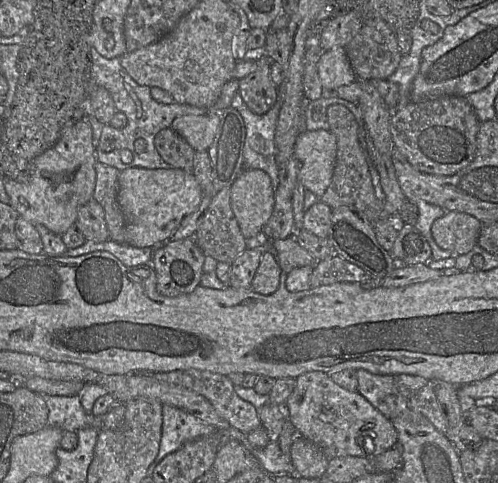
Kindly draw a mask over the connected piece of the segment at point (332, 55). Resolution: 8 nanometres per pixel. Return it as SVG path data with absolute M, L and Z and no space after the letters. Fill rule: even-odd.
M340 46L323 50L317 62L317 69L325 92L332 92L358 79L349 63L345 48Z

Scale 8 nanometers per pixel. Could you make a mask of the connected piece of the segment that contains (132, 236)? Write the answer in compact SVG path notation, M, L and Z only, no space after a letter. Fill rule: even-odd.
M132 167L120 172L117 184L117 201L125 217L125 244L139 248L171 240L182 221L198 210L203 197L192 172L182 169Z

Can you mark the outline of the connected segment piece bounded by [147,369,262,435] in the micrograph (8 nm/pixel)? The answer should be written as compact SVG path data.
M198 369L155 372L147 375L171 385L190 389L204 396L212 404L216 412L225 419L231 427L245 435L262 427L262 423L257 415L257 409L251 403L241 399L237 395L234 389L235 385L226 375Z

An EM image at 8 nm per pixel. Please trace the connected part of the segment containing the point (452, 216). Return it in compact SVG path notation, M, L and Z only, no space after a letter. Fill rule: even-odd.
M446 211L431 226L435 243L454 256L468 253L477 246L482 222L472 215L458 211Z

